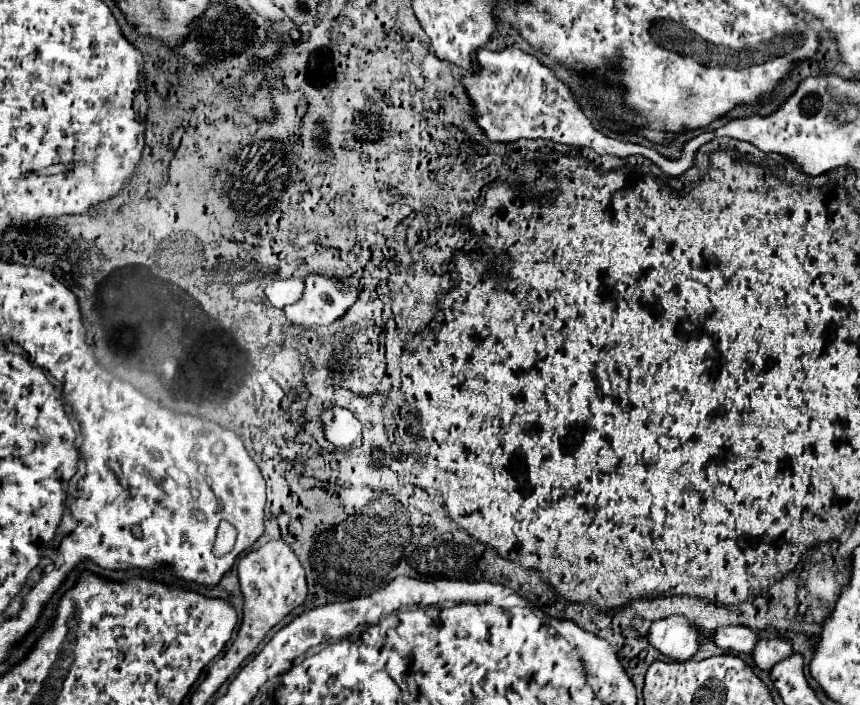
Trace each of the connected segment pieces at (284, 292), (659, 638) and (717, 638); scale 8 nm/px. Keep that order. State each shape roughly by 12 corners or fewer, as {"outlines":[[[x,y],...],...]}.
{"outlines":[[[299,278],[273,280],[265,296],[277,308],[293,304],[303,294]],[[685,616],[653,620],[649,644],[673,660],[689,660],[699,630]],[[745,626],[713,630],[713,644],[725,652],[749,654],[757,632]]]}

